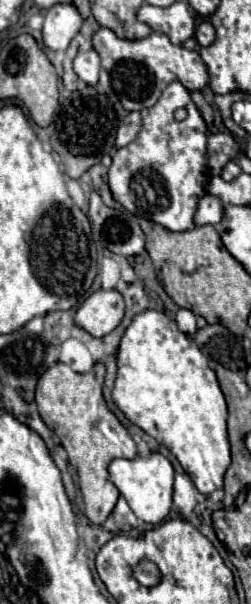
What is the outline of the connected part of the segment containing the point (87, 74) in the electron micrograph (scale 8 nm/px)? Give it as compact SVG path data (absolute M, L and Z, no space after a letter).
M89 49L85 53L77 53L77 57L73 61L73 69L83 83L97 85L97 81L99 81L99 59L97 59L97 53L93 49Z

